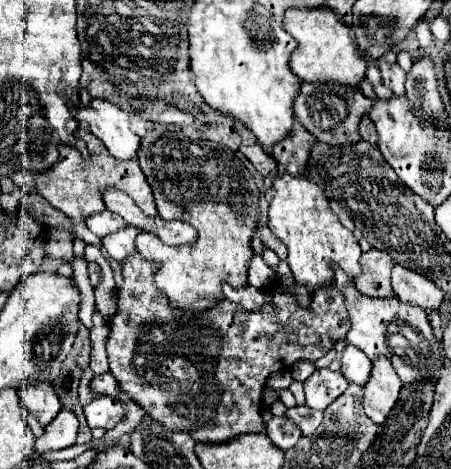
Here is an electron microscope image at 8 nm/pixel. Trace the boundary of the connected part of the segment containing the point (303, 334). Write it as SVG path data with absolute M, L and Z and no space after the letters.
M138 251L120 265L124 283L116 293L118 309L110 319L110 335L106 341L110 373L152 419L160 421L168 431L188 431L198 443L214 445L244 433L264 431L260 401L270 373L292 367L296 361L314 363L316 359L324 357L336 341L346 339L350 329L344 297L334 287L334 283L316 289L316 293L312 293L312 301L306 307L300 307L294 295L286 295L284 285L272 283L264 287L266 299L262 311L254 313L240 309L240 305L232 305L232 301L222 297L216 309L188 317L186 313L176 313L176 309L168 305L168 297L156 289L152 273L156 273L158 265L144 261Z

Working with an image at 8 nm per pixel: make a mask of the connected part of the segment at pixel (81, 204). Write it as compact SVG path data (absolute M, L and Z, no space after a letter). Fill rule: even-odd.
M78 127L78 137L84 139L90 159L82 159L82 155L74 147L64 145L64 149L60 149L60 161L56 161L56 165L52 165L52 169L48 169L48 173L32 173L38 193L52 207L60 209L62 213L66 213L72 219L84 221L92 213L100 213L106 209L104 201L102 201L102 193L108 187L122 189L124 193L138 193L138 195L150 193L150 187L146 183L146 177L144 177L138 161L116 161L116 157L112 157L108 153L108 149L104 149L104 145L96 137L92 137L90 131L84 131L82 127ZM140 179L144 179L144 183L146 183L144 191L142 189L138 191Z

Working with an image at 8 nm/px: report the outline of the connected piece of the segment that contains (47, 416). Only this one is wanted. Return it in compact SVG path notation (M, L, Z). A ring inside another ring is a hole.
M38 381L36 385L28 385L26 397L22 401L24 401L26 409L34 417L38 417L38 421L42 425L48 425L62 409L56 391L52 389L52 385L44 385L44 381Z

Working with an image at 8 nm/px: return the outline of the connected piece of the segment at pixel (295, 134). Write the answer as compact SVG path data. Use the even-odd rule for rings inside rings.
M294 121L292 125L292 133L280 143L272 147L272 155L278 161L278 165L290 173L290 175L306 175L306 161L308 161L308 151L314 145L314 137L312 133L308 133L300 121Z

